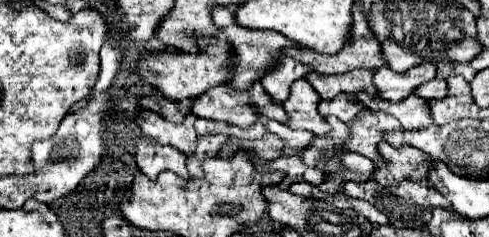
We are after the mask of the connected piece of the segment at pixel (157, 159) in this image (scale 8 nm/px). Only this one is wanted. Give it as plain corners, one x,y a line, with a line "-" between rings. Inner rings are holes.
139,138
135,140
135,146
137,146
135,162
149,180
157,180
159,172
165,172
165,170
171,170
183,178
191,178
185,166
187,156
181,156
177,148
163,146
153,138

